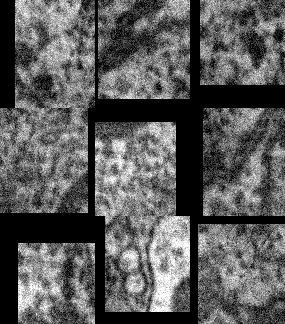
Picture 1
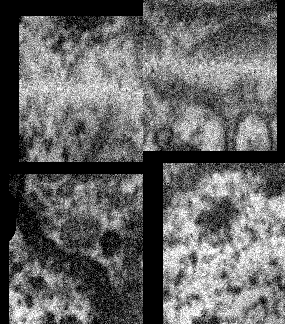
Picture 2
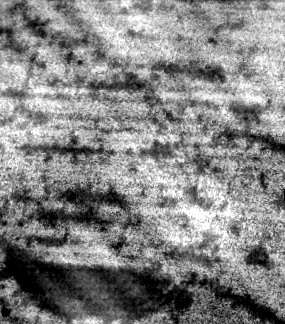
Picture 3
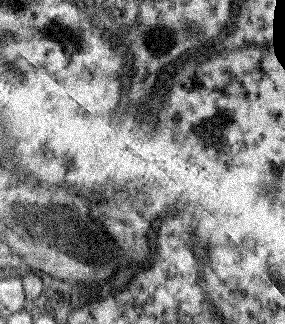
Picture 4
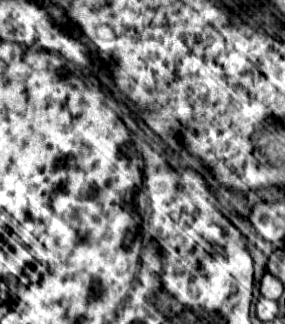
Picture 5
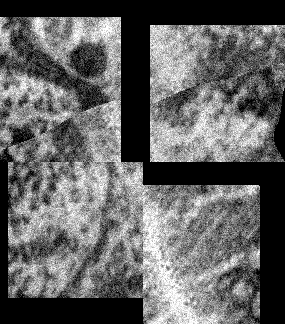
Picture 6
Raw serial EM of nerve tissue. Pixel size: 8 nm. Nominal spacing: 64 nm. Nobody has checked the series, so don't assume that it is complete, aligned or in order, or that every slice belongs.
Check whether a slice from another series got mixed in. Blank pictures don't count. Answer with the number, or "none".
3

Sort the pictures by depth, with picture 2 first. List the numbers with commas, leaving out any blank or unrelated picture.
2, 4, 6, 1, 5

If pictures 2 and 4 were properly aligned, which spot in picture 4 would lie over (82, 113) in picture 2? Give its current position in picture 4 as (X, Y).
(242, 282)

